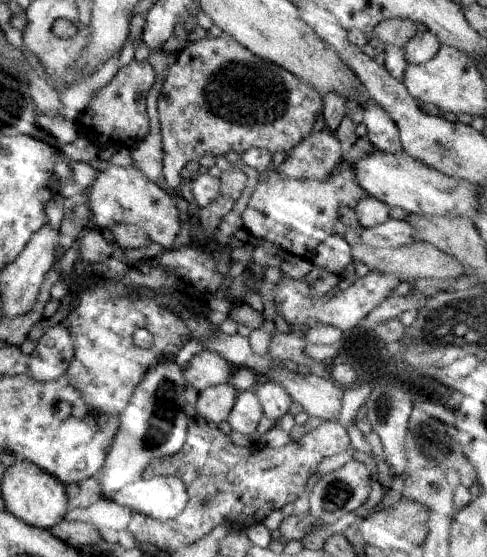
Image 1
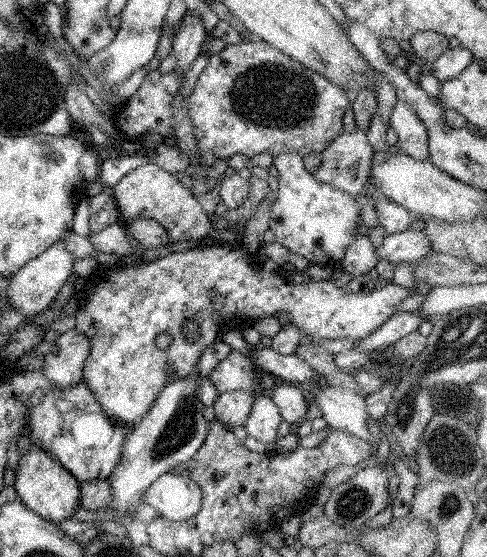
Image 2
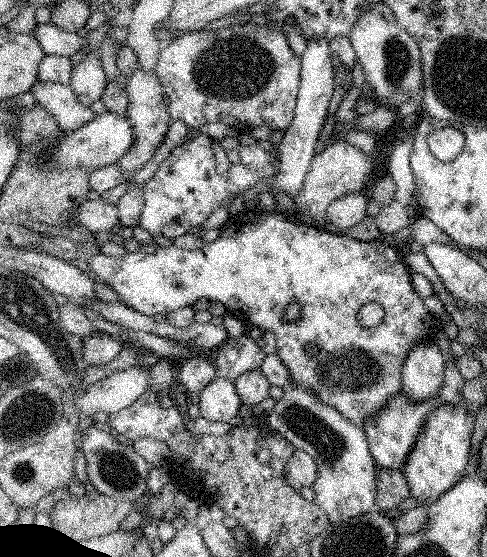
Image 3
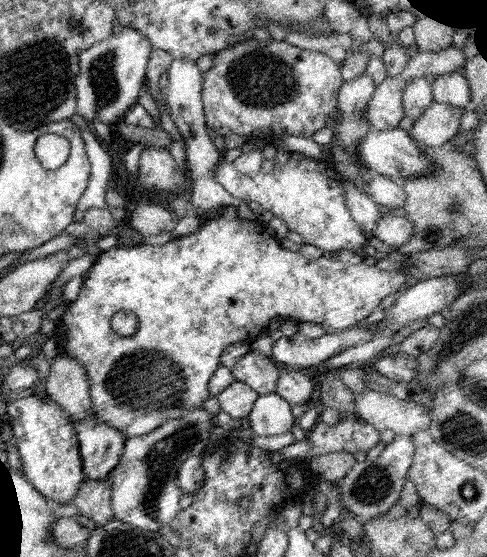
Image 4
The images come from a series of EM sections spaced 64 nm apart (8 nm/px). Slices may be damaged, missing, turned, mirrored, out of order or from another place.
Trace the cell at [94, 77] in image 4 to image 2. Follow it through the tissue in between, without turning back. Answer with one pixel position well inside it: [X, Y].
[137, 43]

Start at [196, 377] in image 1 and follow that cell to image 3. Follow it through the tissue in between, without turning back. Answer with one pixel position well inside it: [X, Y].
[237, 356]

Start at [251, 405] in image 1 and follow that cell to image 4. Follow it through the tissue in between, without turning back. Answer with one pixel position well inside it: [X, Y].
[271, 414]

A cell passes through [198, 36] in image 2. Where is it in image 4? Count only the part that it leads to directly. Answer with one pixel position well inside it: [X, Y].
[184, 96]

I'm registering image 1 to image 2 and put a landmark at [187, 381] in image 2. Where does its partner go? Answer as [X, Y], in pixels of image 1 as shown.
[167, 380]

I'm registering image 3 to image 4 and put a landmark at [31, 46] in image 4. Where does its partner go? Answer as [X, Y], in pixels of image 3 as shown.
[472, 42]

